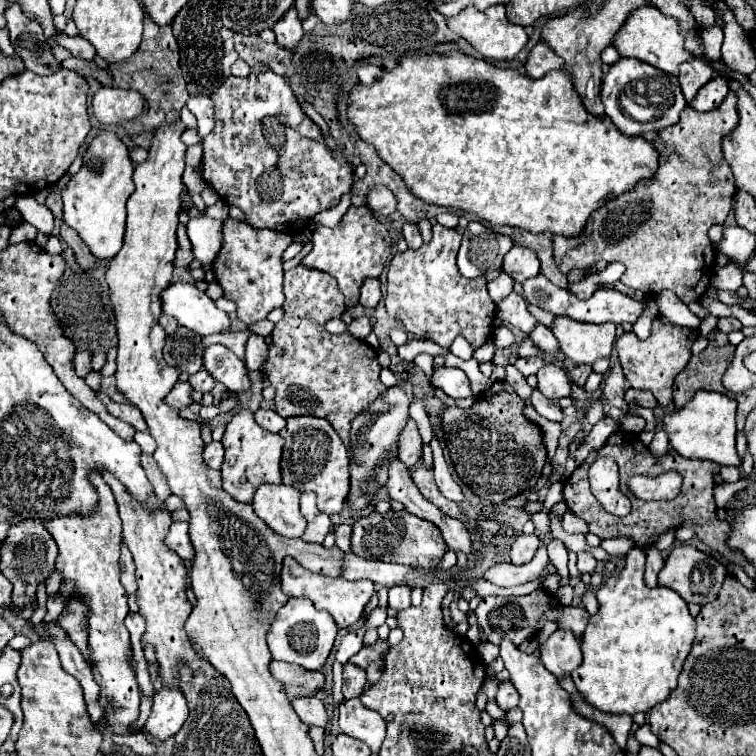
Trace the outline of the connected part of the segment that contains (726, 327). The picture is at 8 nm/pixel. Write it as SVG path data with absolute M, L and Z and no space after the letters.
M724 317L724 319L718 319L718 329L728 335L732 331L741 330L742 323L738 319L734 319L734 317Z

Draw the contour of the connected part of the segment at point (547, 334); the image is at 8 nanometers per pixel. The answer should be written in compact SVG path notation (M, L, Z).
M536 323L536 327L530 331L530 341L540 349L540 351L544 351L544 353L548 353L548 355L552 355L554 359L564 359L564 355L560 353L560 349L558 349L558 341L556 341L556 337L554 337L554 333L550 331L550 327L546 327L546 325L542 325L542 323Z

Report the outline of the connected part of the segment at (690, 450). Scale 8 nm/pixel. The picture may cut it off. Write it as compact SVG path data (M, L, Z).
M698 391L682 409L664 415L662 429L668 433L672 449L684 457L710 459L718 465L740 465L736 453L736 401L722 393Z

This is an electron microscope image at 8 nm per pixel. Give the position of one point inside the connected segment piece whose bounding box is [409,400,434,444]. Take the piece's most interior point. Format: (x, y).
(417, 412)

